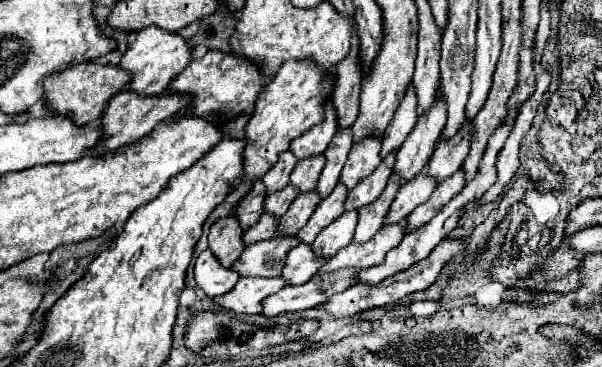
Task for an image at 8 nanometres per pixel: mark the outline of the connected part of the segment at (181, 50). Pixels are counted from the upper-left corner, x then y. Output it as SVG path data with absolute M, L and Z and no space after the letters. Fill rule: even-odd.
M158 26L142 28L134 34L134 42L126 50L120 60L120 66L132 72L130 90L142 96L160 96L168 90L168 84L192 62L192 48L190 44L176 32L166 32Z

